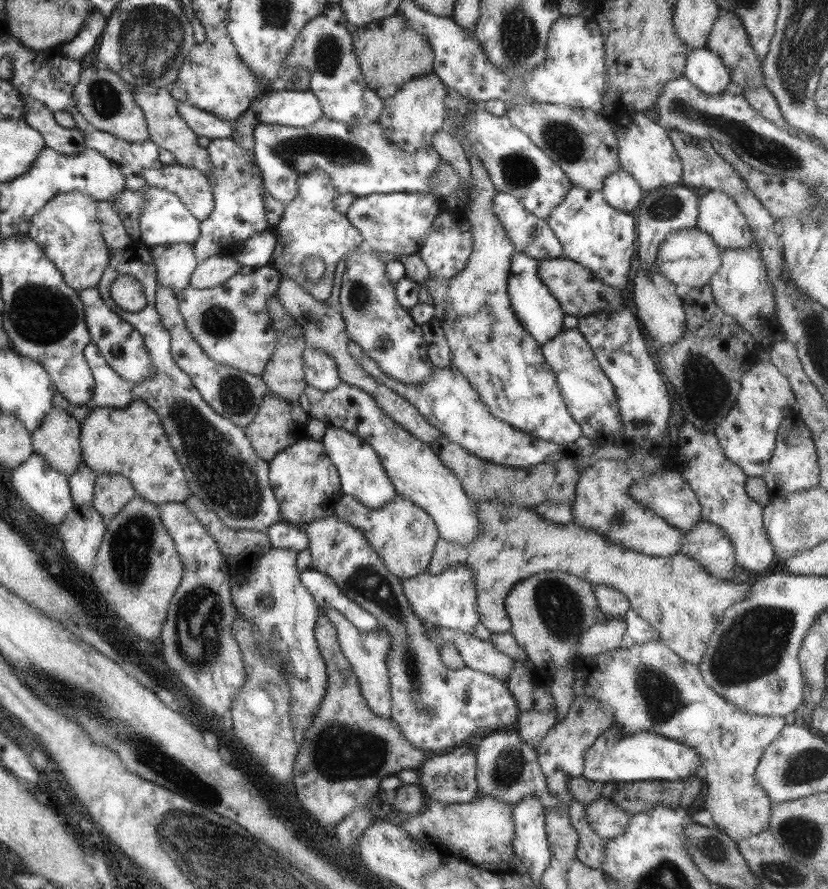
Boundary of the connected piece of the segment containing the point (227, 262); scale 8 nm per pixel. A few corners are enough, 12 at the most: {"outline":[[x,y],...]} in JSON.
{"outline":[[221,253],[199,261],[190,284],[200,290],[230,280],[242,265]]}

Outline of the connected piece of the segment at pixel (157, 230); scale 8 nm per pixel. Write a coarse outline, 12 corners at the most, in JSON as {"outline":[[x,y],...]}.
{"outline":[[145,184],[140,235],[148,248],[190,244],[200,221],[165,188]]}

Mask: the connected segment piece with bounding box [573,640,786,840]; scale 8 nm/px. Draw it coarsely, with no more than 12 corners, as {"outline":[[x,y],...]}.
{"outline":[[660,640],[578,657],[626,735],[700,754],[703,808],[731,839],[767,830],[756,781],[785,717],[748,715]]}

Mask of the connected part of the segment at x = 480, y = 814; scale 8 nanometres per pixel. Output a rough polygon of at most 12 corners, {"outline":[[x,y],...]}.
{"outline":[[427,801],[401,823],[418,845],[473,866],[514,860],[512,806]]}

